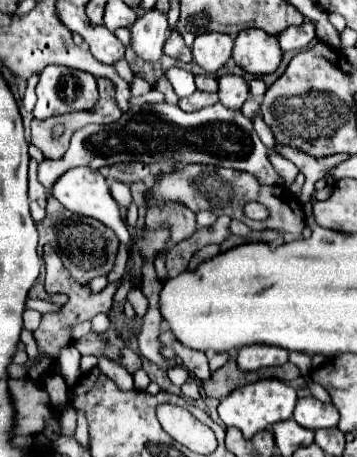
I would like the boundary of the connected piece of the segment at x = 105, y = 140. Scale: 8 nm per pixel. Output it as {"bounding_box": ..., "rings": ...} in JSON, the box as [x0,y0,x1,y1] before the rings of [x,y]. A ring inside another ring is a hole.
{"bounding_box":[39,103,283,189],"rings":[[[147,103],[131,107],[117,123],[111,125],[89,125],[75,131],[67,153],[59,161],[39,163],[39,181],[51,189],[53,183],[73,167],[99,169],[105,165],[141,161],[149,165],[167,163],[209,163],[217,167],[231,167],[247,171],[259,179],[261,185],[281,185],[283,179],[267,159],[267,147],[261,143],[253,129],[253,123],[241,115],[241,111],[227,109],[221,103],[211,107],[185,113],[171,103]]]}

